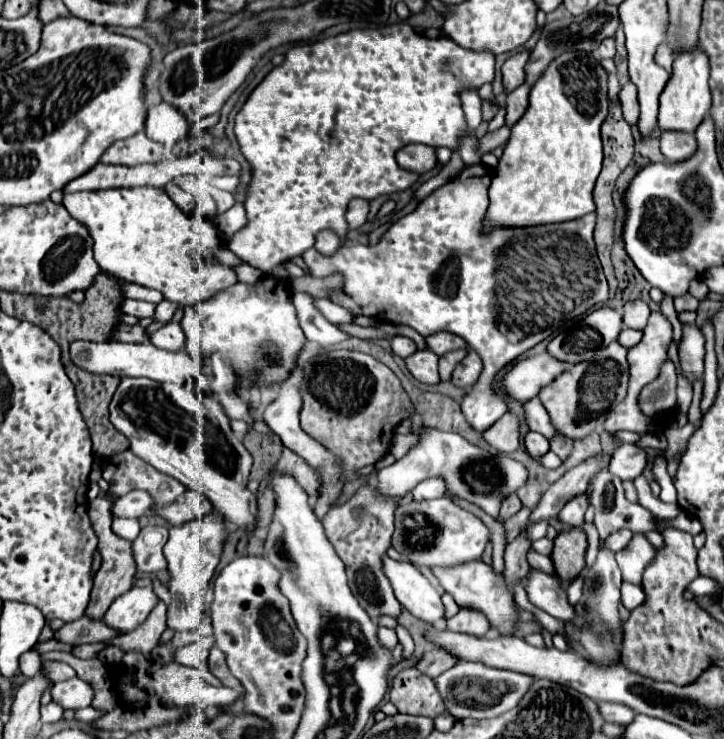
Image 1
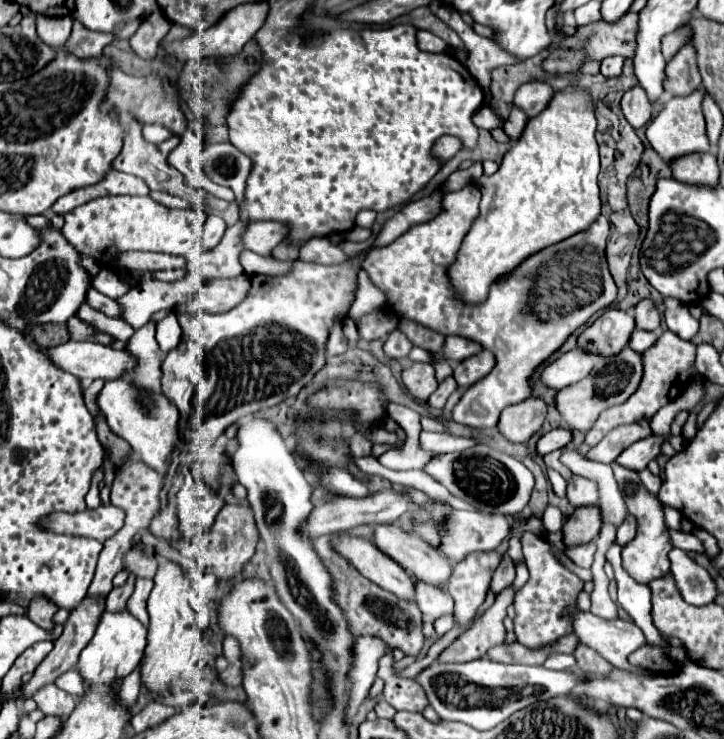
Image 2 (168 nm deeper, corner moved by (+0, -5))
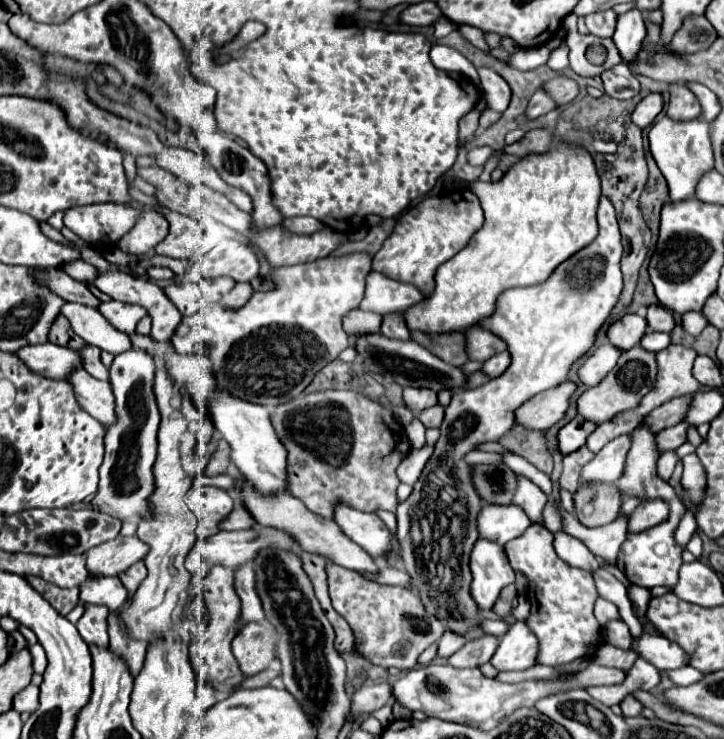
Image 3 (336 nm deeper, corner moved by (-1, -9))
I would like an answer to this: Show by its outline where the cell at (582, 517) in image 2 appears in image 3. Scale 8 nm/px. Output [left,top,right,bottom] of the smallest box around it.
[575,483,621,527]

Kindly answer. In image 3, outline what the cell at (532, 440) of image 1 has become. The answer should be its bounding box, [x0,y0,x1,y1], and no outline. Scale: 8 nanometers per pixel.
[559,417,597,455]

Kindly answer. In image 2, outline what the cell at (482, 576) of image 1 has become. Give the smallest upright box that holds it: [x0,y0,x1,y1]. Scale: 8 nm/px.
[374,523,452,585]

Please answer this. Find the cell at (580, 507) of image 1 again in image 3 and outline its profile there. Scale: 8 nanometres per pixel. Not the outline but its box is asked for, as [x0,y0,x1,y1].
[581,435,631,483]

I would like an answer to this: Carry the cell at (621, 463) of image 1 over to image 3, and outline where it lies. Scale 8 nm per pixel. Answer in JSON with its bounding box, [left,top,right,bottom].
[657,423,691,451]

